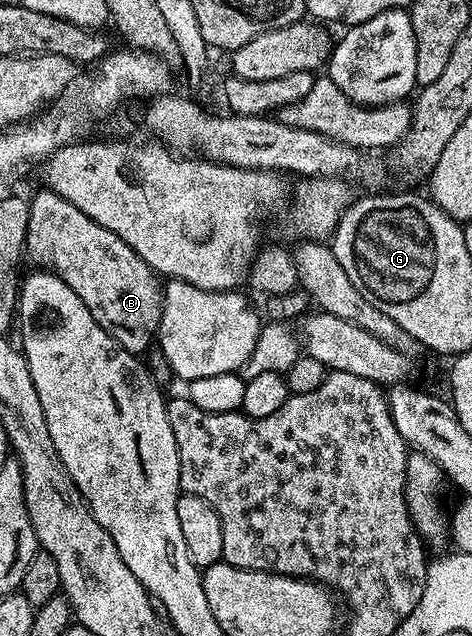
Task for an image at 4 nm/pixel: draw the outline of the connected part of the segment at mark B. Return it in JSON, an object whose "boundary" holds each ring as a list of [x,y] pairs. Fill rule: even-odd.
{"boundary":[[[46,188],[40,191],[29,202],[25,254],[36,262],[36,267],[50,270],[61,280],[65,280],[65,284],[69,284],[69,288],[73,288],[73,292],[81,296],[85,308],[93,312],[93,320],[97,320],[97,324],[101,324],[101,328],[105,328],[105,332],[109,332],[113,340],[117,340],[117,344],[136,356],[142,355],[142,350],[150,351],[159,329],[159,321],[163,318],[163,286],[160,275],[151,270],[149,264],[145,264],[145,260],[141,260],[141,256],[137,256],[137,252],[133,252],[133,248],[125,244],[125,240],[121,240],[121,236],[89,220],[89,216],[85,216],[81,208],[73,208],[73,204],[65,200],[65,196],[57,196],[57,192]]]}

